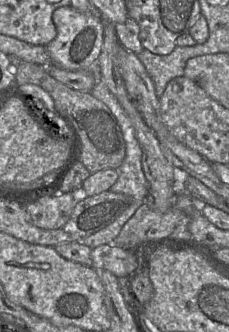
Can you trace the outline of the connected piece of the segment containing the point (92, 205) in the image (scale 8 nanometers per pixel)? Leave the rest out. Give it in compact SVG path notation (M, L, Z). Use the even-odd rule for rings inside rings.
M104 191L77 202L63 230L86 238L117 220L131 205L133 199L120 193Z

